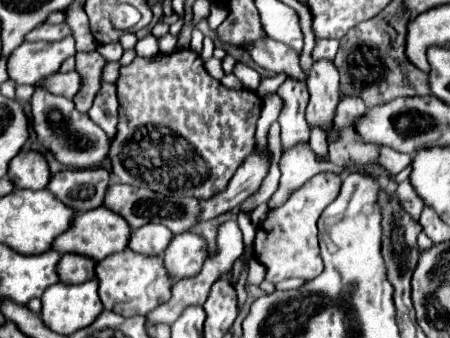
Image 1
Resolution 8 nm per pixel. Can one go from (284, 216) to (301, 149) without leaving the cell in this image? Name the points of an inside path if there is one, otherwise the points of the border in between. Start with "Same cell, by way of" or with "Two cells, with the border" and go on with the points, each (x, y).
Two cells, with the border (271, 211), (277, 210), (281, 205), (284, 205), (289, 195), (292, 195), (299, 187), (306, 184), (310, 178), (324, 172)

